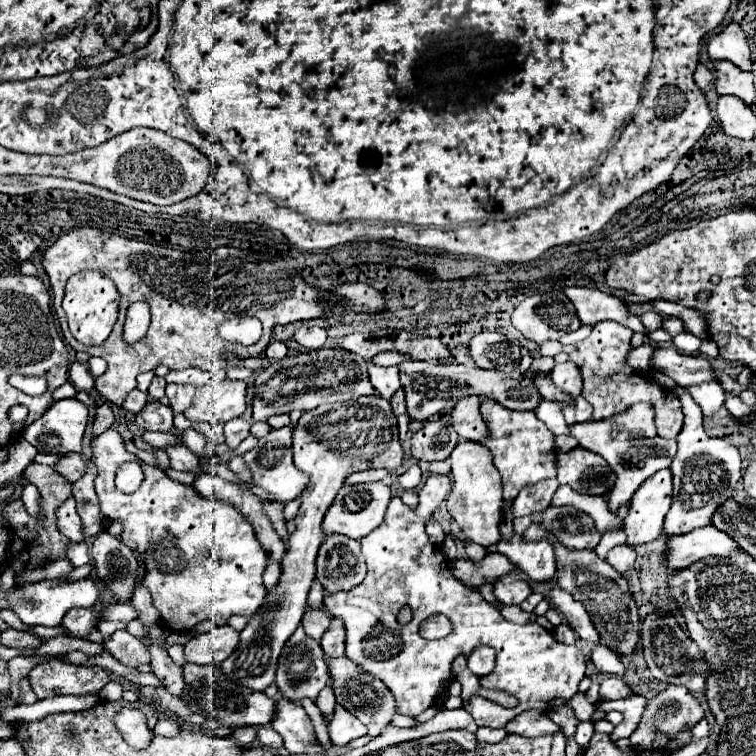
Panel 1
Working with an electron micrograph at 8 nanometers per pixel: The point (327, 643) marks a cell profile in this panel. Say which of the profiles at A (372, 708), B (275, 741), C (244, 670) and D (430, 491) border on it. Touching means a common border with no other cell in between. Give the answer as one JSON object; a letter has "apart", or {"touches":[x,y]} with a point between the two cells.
{"A":{"touches":[335,656]},"B":"apart","C":"apart","D":{"touches":[345,631]}}

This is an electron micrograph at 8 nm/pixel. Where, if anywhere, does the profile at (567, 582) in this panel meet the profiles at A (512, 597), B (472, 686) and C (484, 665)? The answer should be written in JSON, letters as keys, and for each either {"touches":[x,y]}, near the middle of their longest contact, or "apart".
{"A":"apart","B":"apart","C":"apart"}

